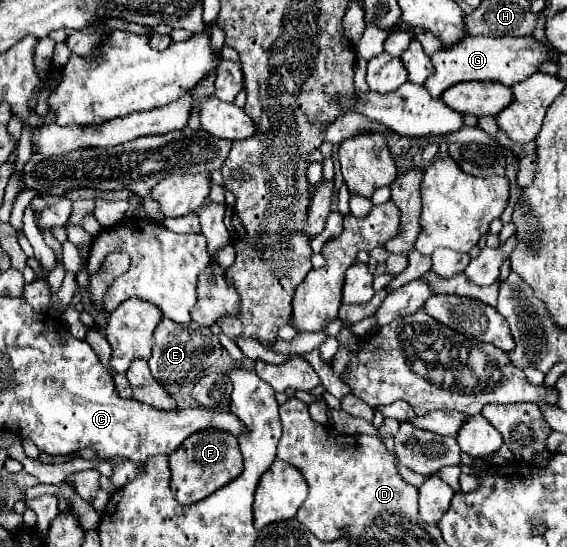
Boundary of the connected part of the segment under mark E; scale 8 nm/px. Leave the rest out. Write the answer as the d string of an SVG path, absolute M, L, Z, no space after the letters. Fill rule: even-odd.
M163 319L153 335L153 355L149 359L149 369L153 379L167 391L177 393L181 387L195 383L205 375L209 367L219 359L221 355L221 343L207 327L199 325L179 325L171 319Z

